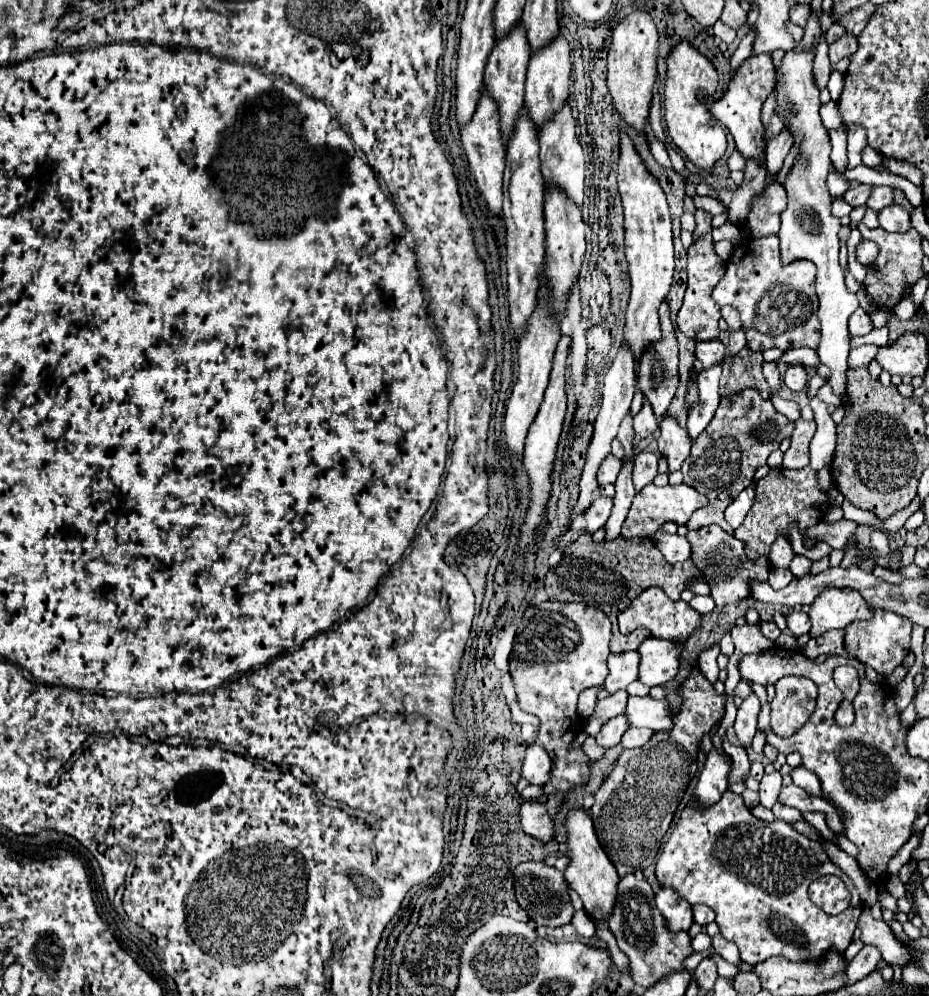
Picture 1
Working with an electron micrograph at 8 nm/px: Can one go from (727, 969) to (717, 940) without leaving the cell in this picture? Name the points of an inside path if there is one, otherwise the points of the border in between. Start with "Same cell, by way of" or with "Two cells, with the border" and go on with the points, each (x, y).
Two cells, with the border (710, 953), (715, 953), (716, 955), (722, 957), (722, 959), (728, 961), (728, 963), (733, 963), (734, 965), (738, 966)

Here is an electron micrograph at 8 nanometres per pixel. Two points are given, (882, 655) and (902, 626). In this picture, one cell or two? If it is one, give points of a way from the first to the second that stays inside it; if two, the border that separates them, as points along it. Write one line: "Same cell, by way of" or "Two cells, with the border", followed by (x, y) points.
Same cell, by way of (885, 635)

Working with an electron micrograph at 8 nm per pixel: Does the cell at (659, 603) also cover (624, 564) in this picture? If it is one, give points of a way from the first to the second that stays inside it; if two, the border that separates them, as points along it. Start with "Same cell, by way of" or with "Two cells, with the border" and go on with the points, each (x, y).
Two cells, with the border (617, 616), (619, 612), (629, 607), (629, 604), (644, 589), (651, 586), (659, 587), (662, 591), (665, 591), (665, 594), (672, 601), (680, 600)

